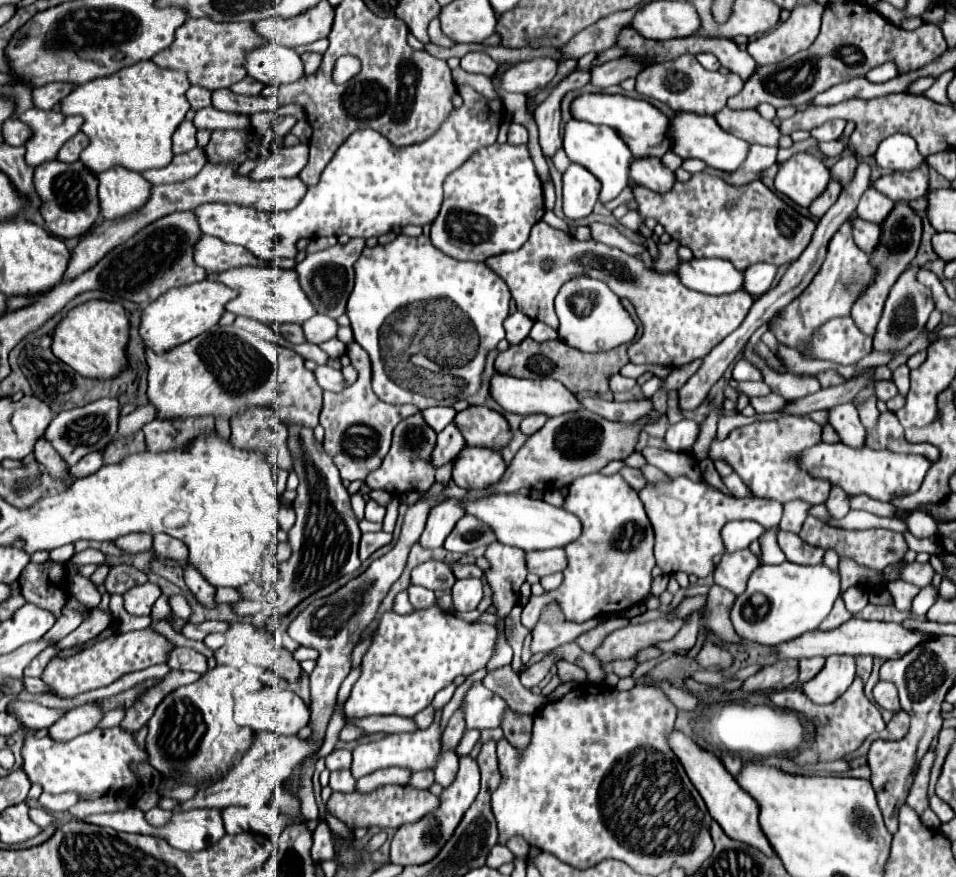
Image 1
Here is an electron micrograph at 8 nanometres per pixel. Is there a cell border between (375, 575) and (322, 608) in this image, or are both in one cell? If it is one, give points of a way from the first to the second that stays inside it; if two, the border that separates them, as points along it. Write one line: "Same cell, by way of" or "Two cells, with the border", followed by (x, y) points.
Same cell, by way of (350, 596)

